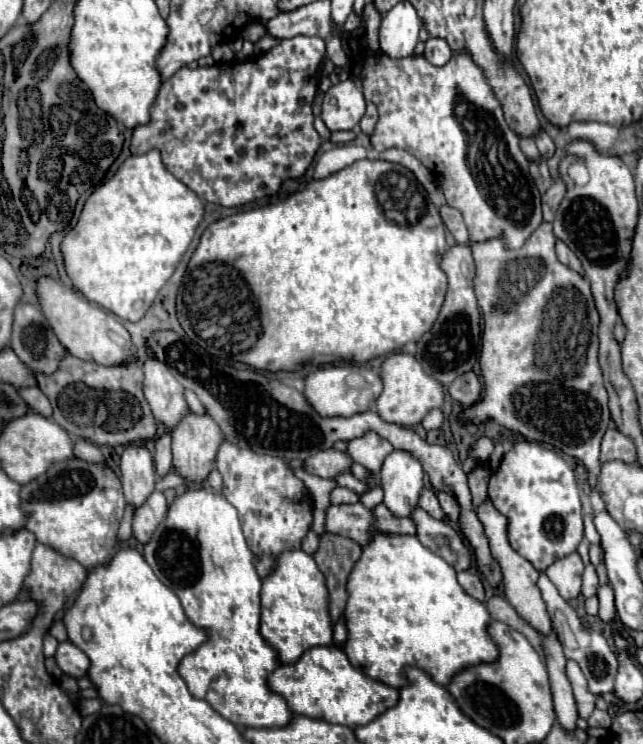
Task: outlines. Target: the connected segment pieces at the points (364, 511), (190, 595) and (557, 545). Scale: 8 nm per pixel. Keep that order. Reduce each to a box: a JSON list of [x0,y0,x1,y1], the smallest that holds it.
[[327,503,381,547],[143,487,293,727],[489,441,583,571]]

